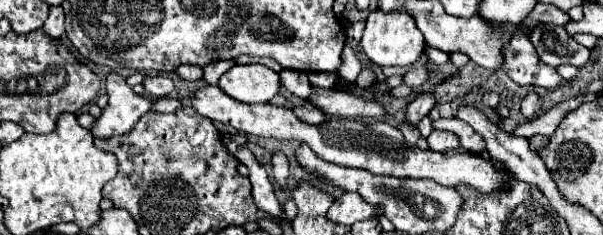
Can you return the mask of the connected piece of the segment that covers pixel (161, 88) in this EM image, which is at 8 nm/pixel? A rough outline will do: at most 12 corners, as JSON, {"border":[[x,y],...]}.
{"border":[[149,75],[143,87],[153,97],[167,97],[173,81],[165,75]]}

